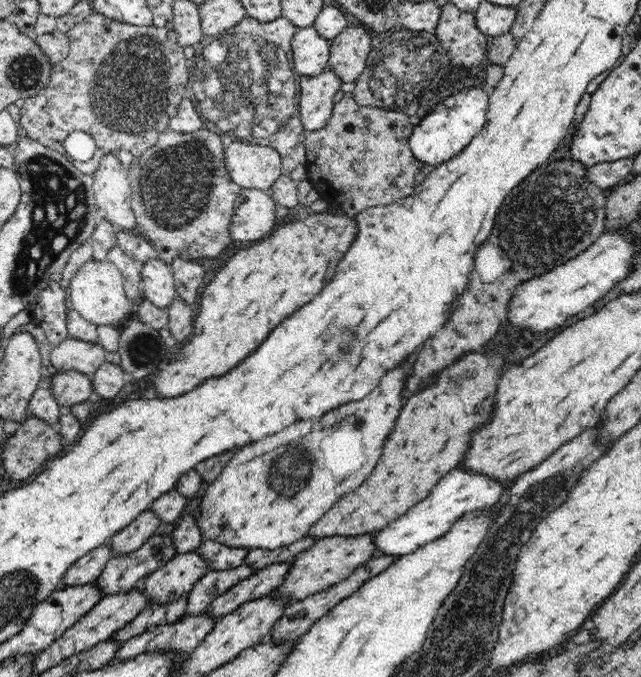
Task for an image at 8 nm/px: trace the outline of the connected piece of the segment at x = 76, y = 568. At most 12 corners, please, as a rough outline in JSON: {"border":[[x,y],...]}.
{"border":[[104,543],[65,572],[68,586],[93,584],[114,556]]}

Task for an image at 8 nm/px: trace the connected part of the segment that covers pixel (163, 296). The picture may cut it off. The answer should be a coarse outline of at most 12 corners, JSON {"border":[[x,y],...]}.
{"border":[[143,263],[143,294],[158,308],[178,296],[172,266]]}

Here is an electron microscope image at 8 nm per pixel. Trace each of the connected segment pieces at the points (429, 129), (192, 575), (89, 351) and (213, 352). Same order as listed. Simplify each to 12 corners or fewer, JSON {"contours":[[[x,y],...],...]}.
{"contours":[[[462,88],[434,106],[409,147],[427,170],[485,126],[489,97]],[[195,551],[176,554],[137,588],[148,607],[187,596],[206,572]],[[68,337],[47,362],[59,371],[93,375],[106,362],[105,348]],[[330,212],[234,254],[191,341],[156,370],[174,398],[226,374],[326,284],[356,238]]]}

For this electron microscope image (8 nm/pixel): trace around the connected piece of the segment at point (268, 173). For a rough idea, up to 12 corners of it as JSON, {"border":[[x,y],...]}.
{"border":[[225,144],[229,176],[267,191],[282,175],[268,146]]}

